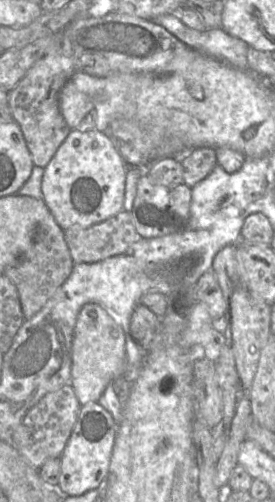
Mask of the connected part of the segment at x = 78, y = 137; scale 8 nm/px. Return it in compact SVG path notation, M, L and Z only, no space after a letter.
M72 129L43 169L42 199L63 230L89 227L123 211L127 165L106 133Z

